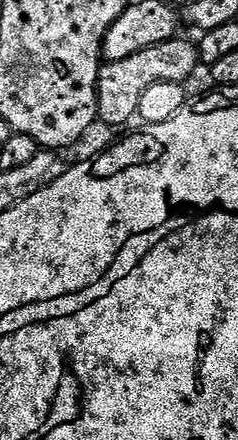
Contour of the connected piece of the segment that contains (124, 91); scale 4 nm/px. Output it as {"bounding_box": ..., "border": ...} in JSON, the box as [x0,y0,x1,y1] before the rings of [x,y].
{"bounding_box":[97,37,201,123],"border":[[[184,37],[168,39],[159,45],[153,45],[135,53],[131,57],[112,60],[102,70],[101,80],[97,82],[97,109],[99,112],[100,122],[105,123],[125,123],[129,118],[134,118],[139,109],[139,101],[143,101],[143,93],[151,89],[151,85],[156,83],[180,83],[188,84],[188,79],[196,73],[197,67],[201,63],[201,53],[196,42],[188,43]]]}

